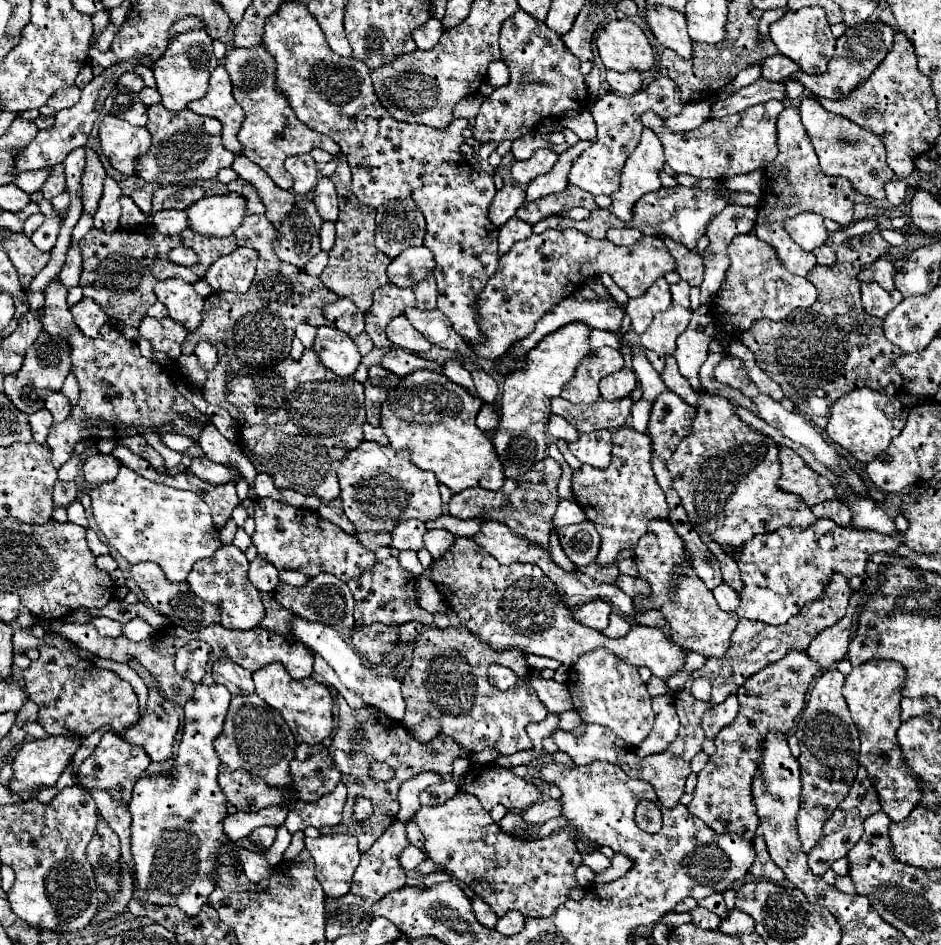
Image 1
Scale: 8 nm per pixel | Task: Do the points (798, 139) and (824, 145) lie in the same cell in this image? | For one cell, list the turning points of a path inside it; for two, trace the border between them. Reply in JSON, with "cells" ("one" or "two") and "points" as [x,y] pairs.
{"cells":"two","points":[[799,108],[802,124],[818,155],[822,172],[826,176],[848,179],[854,190],[858,193],[858,196]]}

